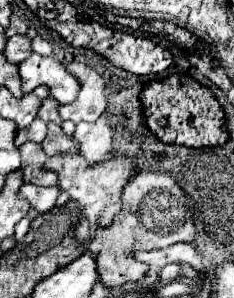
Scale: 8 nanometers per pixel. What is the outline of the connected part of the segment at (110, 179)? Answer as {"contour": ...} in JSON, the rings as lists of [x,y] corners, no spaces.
{"contour":[[[59,154],[59,156],[47,158],[43,168],[51,170],[59,176],[57,186],[69,194],[69,200],[79,204],[79,212],[89,222],[91,230],[95,230],[97,226],[109,226],[111,224],[113,216],[121,210],[121,190],[131,180],[131,176],[135,174],[133,162],[127,158],[111,158],[111,160],[101,162],[101,164],[91,168],[85,164],[85,160],[79,154],[77,156]]]}

